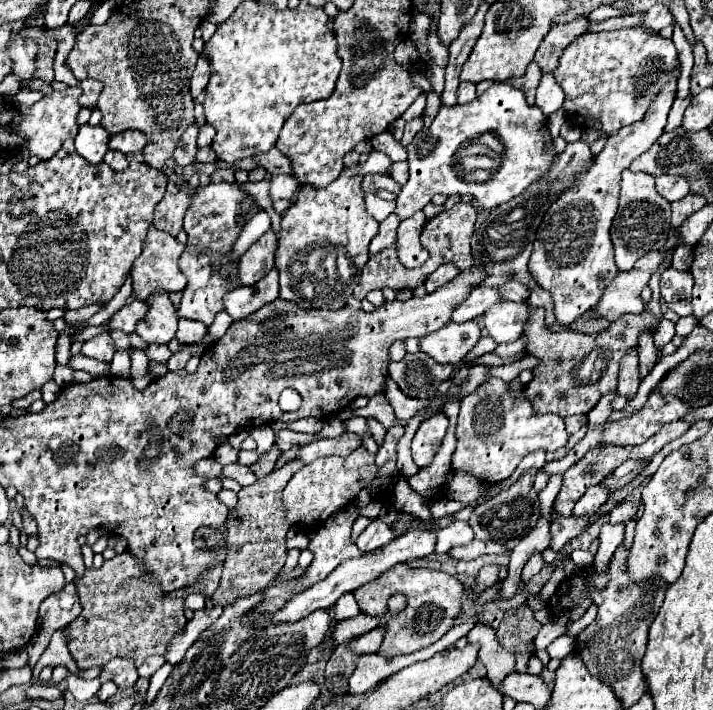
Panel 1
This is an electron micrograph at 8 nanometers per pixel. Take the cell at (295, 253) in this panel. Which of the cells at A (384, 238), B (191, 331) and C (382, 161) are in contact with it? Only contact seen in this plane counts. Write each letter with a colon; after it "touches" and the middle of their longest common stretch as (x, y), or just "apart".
A: touches (372, 239)
B: apart
C: touches (360, 170)

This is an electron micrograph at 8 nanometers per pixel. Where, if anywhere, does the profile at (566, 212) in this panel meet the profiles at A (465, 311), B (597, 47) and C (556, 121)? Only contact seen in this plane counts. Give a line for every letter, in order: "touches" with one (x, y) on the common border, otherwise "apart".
A: apart
B: touches (650, 102)
C: apart

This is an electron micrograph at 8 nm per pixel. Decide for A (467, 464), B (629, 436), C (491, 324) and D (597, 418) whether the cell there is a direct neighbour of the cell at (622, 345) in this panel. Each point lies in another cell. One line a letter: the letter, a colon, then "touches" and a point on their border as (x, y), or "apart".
A: touches (538, 411)
B: apart
C: touches (526, 322)
D: touches (600, 399)

